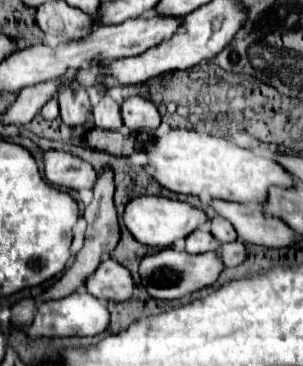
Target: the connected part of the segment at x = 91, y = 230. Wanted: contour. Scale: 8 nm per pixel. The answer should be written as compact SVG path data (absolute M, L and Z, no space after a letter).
M104 170L102 176L98 178L96 186L94 186L94 200L92 200L90 206L86 206L86 210L84 210L84 218L86 218L86 222L88 222L84 246L82 246L82 250L76 254L72 266L64 272L64 276L44 292L42 300L64 298L66 294L72 294L78 286L84 284L86 276L90 276L90 274L96 270L96 266L98 266L98 262L100 262L100 256L102 256L102 254L110 254L110 252L114 250L114 246L116 246L116 242L118 242L118 238L120 238L120 226L118 226L118 218L116 218L116 208L114 208L112 196L114 196L112 170Z

